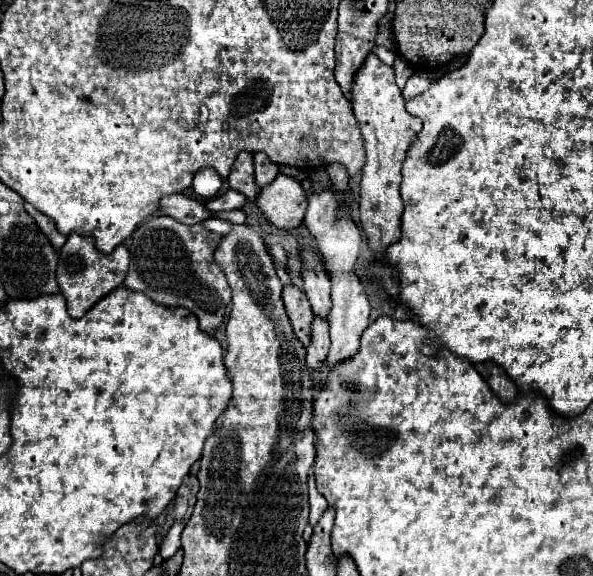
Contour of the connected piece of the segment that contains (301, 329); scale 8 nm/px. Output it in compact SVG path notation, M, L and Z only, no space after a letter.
M288 285L282 291L282 299L284 299L286 311L288 311L290 323L294 327L294 333L300 339L300 343L306 347L310 343L310 327L312 327L312 319L314 319L308 297L298 287Z

